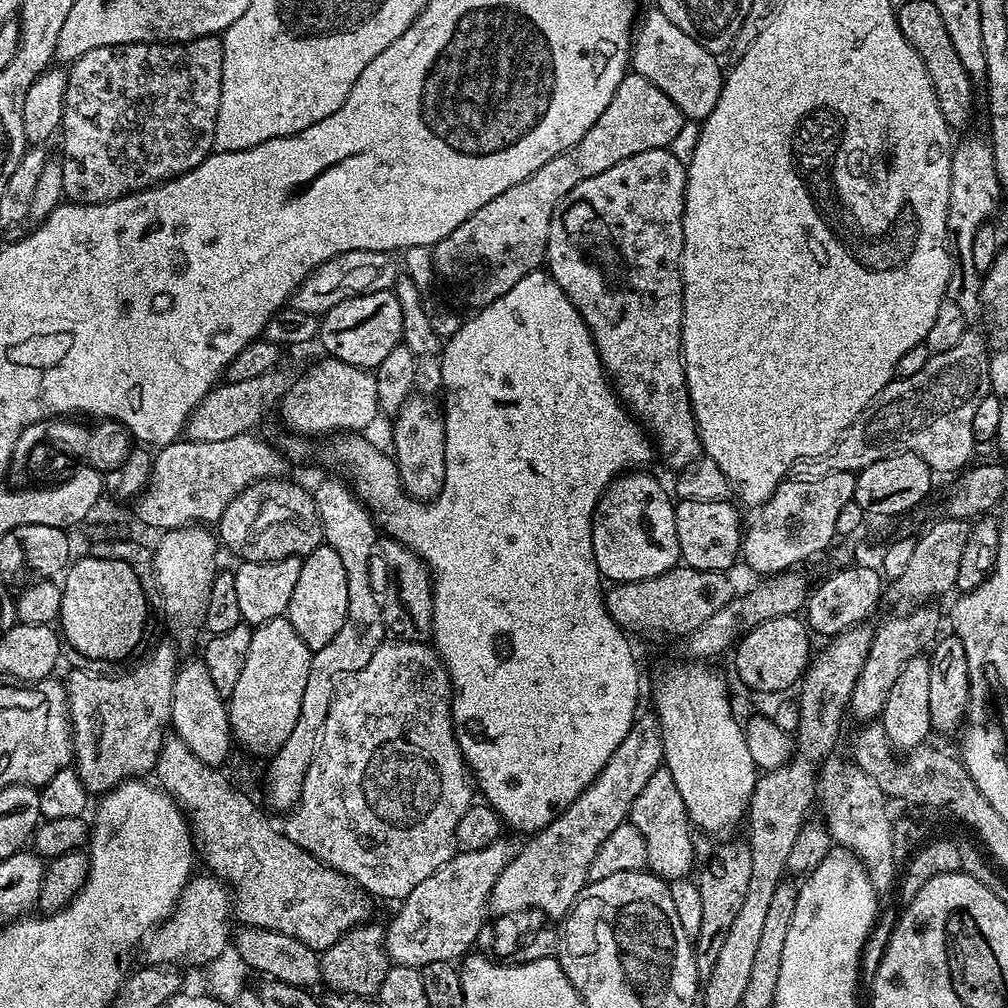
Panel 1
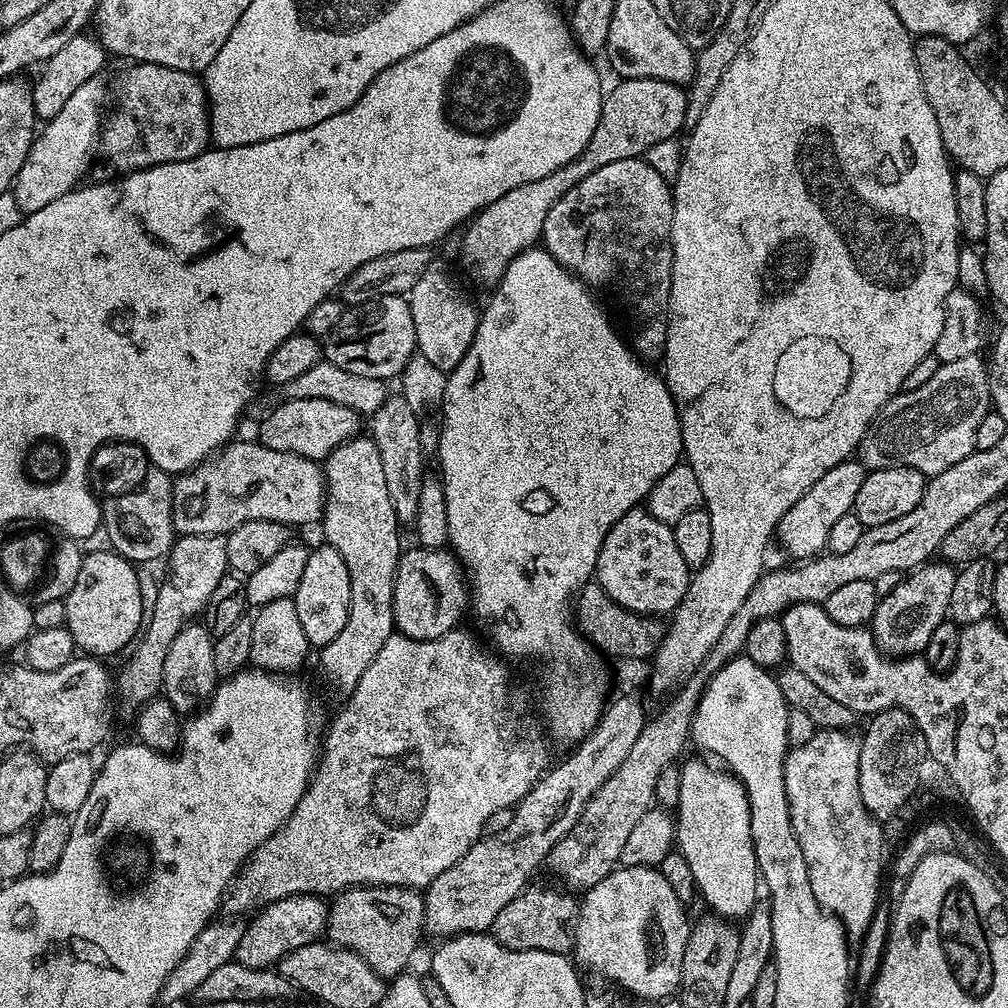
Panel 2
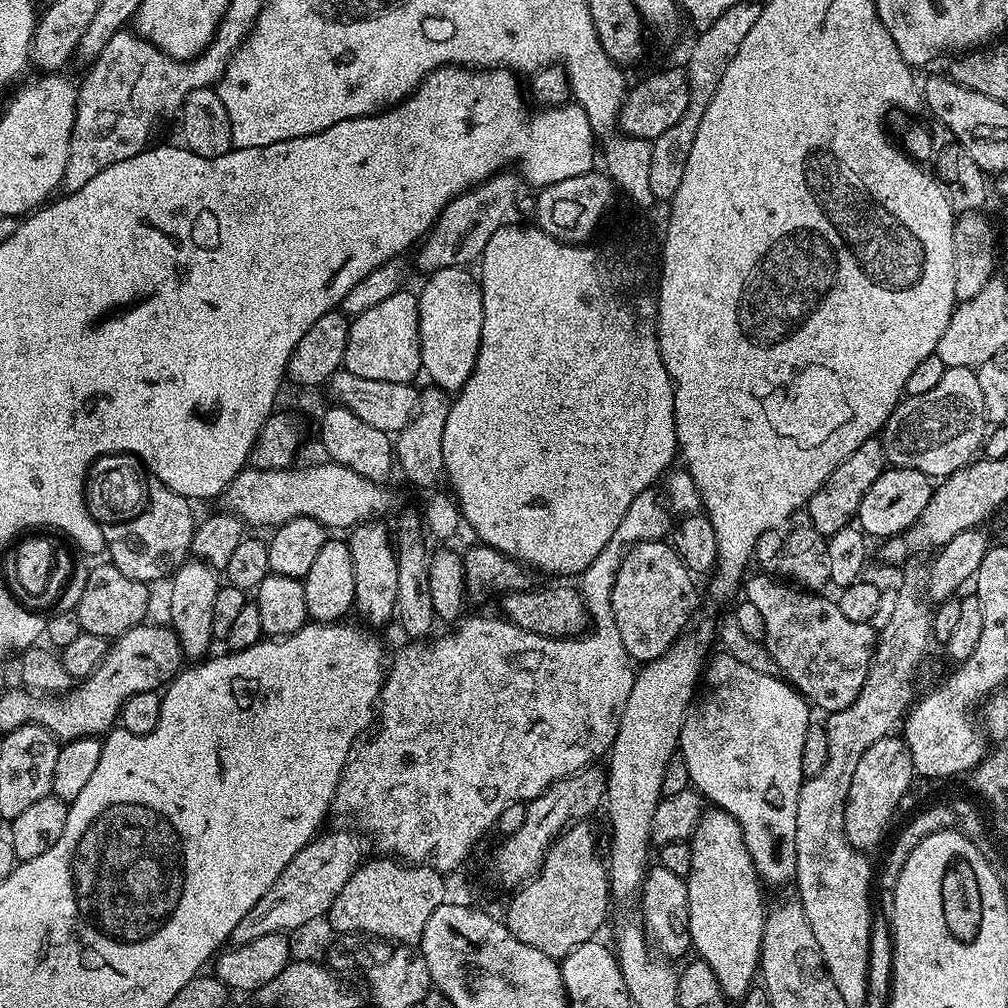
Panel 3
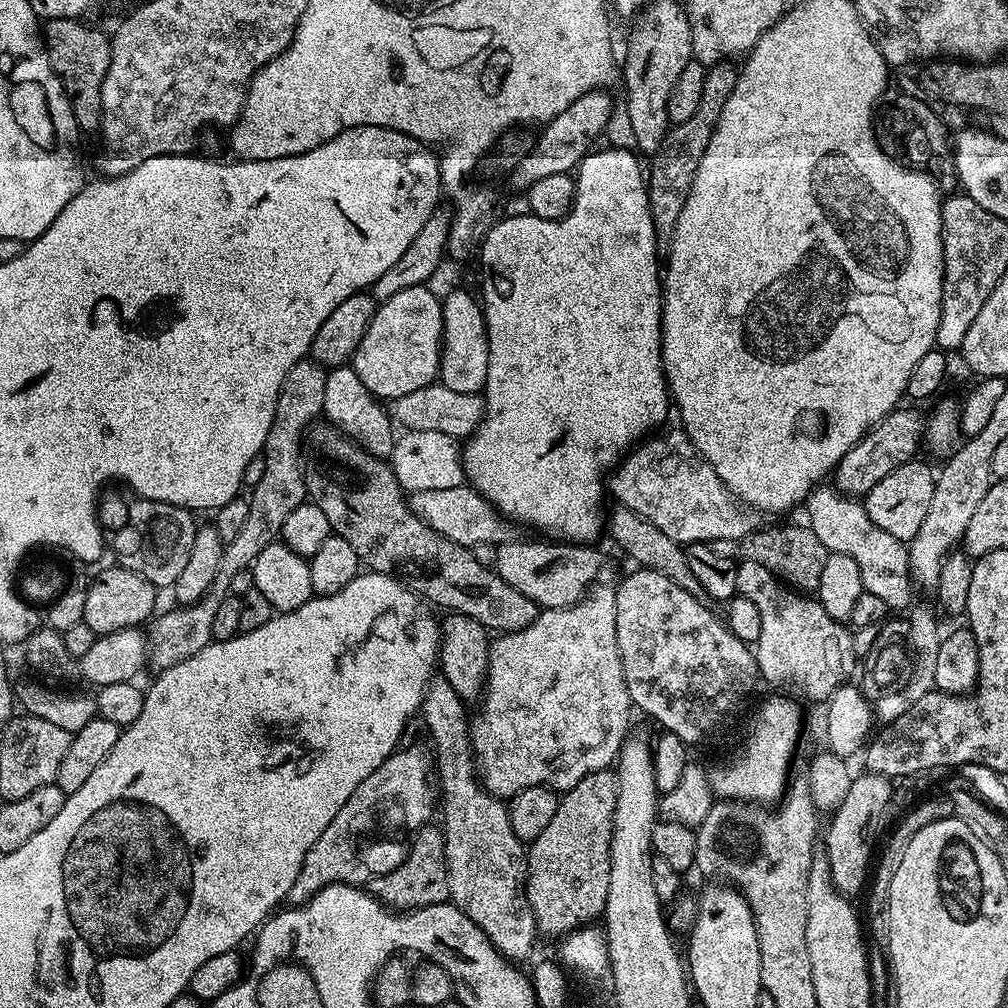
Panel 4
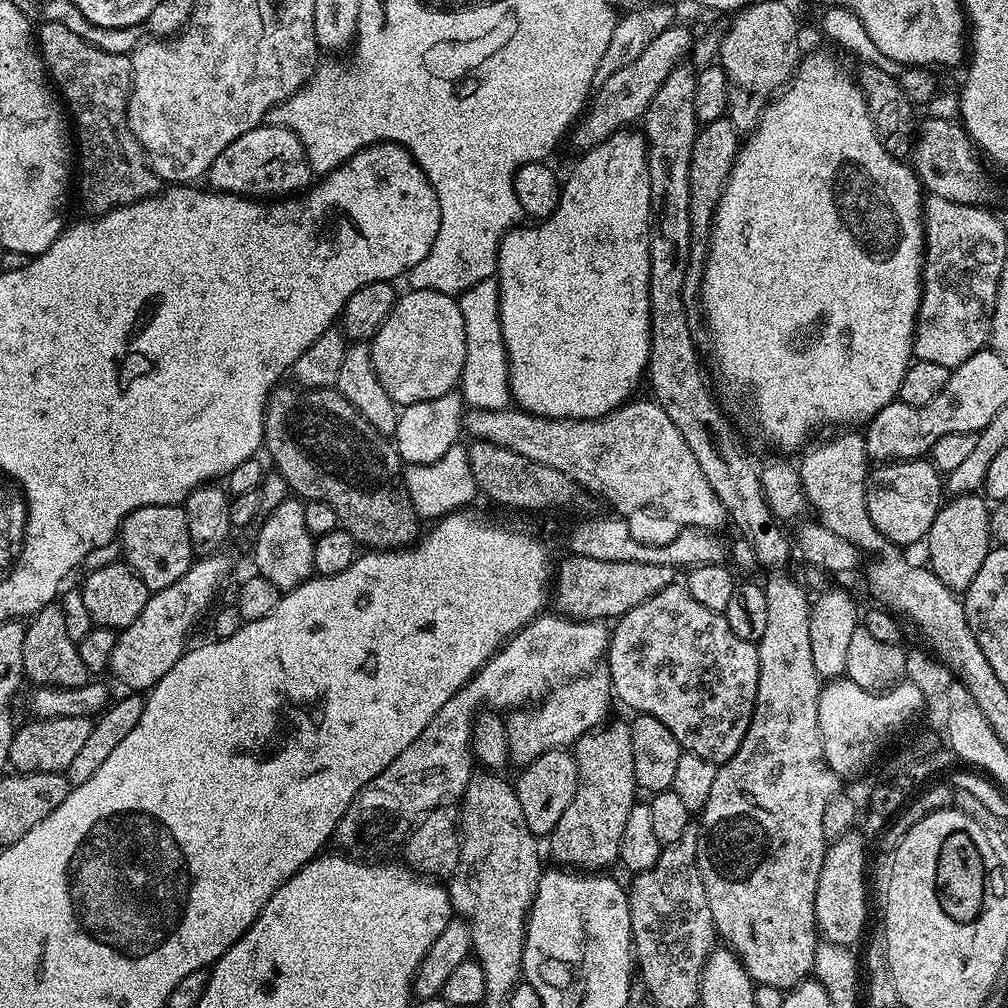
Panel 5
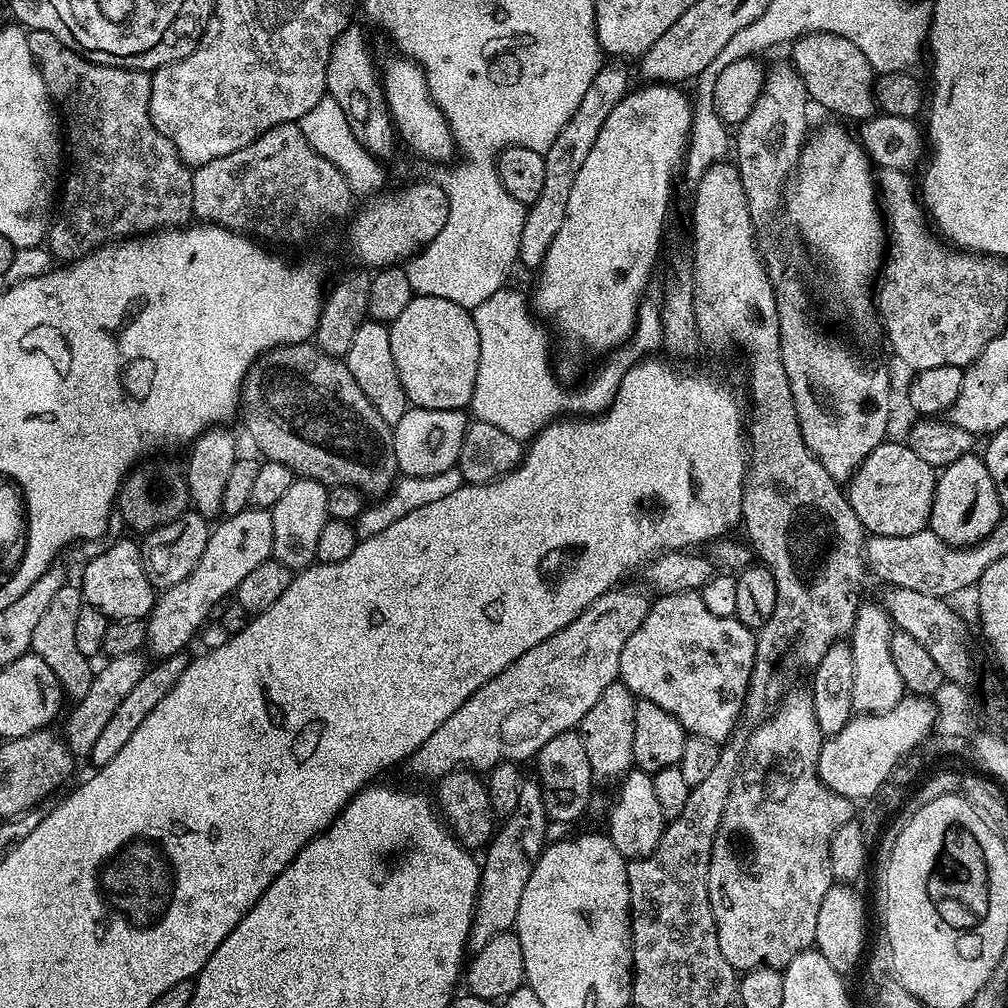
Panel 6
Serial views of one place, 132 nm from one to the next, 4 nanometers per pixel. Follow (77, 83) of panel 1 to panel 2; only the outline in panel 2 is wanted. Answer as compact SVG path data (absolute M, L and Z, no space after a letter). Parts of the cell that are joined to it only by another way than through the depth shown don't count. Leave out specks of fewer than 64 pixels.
M133 63L130 68L126 69L120 76L116 88L114 84L114 96L116 92L116 109L112 113L107 113L106 119L103 121L100 129L100 138L98 141L99 151L104 151L104 156L108 159L108 164L112 168L117 168L117 173L127 174L136 172L139 168L149 168L150 166L158 166L166 162L182 162L194 158L200 152L205 151L210 144L210 99L207 92L204 91L204 81L195 72L183 72L178 69L170 69L166 66L146 63Z

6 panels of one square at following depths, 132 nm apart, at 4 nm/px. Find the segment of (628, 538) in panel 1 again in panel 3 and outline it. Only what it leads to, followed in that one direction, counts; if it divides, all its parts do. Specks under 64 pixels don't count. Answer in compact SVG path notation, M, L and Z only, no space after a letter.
M664 540L638 542L628 550L618 566L618 574L614 578L614 586L610 594L610 602L614 610L614 622L618 626L618 634L622 634L622 646L626 646L629 656L636 662L657 660L670 646L680 639L692 611L696 608L696 584L693 573L682 562L682 558Z

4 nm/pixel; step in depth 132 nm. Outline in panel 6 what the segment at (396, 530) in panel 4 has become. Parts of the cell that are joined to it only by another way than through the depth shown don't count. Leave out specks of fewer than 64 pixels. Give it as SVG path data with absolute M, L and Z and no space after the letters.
M305 342L302 344L288 344L285 348L275 348L267 356L259 361L258 366L253 367L249 372L247 381L242 389L242 416L244 412L244 428L248 431L250 439L256 443L256 448L261 452L264 460L280 462L292 472L293 477L313 480L319 484L333 488L352 488L354 491L363 494L365 497L383 496L387 497L393 491L398 480L398 471L395 460L395 450L392 445L393 429L374 410L370 398L362 394L362 386L354 382L354 374L350 374L347 363L343 359L328 356L321 348L317 348L315 343Z

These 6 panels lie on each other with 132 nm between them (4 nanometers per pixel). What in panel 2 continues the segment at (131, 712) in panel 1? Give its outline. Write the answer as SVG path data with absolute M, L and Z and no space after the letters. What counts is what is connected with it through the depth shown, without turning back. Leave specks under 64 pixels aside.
M210 534L177 535L176 541L172 543L172 551L166 557L167 564L168 577L159 581L157 600L150 606L146 627L138 643L131 649L132 657L125 662L120 676L118 672L114 680L119 703L121 700L131 710L139 710L147 700L153 700L161 691L166 653L174 638L178 638L180 631L203 613L206 602L210 602L210 594L214 594L220 579L229 575L226 539L224 536Z

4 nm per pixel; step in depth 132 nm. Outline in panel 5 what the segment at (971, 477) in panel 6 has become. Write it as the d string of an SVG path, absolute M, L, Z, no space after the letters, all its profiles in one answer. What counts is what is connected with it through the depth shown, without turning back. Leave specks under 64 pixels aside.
M980 494L954 496L940 505L926 537L926 564L932 569L938 582L942 582L942 586L946 586L951 592L967 592L970 582L974 582L974 574L978 574L982 562L986 562L986 554L990 551L989 515L989 501Z

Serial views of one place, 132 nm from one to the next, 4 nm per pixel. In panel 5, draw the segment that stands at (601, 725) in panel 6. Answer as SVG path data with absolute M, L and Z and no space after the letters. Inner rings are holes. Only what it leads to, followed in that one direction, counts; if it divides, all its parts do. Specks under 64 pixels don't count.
M613 719L587 732L574 745L574 755L580 781L574 790L574 802L566 806L566 814L547 837L546 848L552 851L557 865L568 870L608 870L620 859L622 830L626 818L638 803L634 778L634 750L630 746L631 723ZM613 723L613 724L612 724Z

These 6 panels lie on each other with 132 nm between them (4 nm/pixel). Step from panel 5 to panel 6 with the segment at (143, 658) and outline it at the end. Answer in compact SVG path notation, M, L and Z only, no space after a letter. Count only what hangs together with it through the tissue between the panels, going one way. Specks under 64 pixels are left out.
M249 506L220 522L217 528L215 525L209 531L206 550L202 558L198 558L198 566L194 566L194 570L182 582L178 582L178 586L161 591L151 616L147 617L146 648L156 658L181 655L184 647L195 638L196 631L208 624L208 615L214 604L231 597L242 578L271 557L274 542L271 511Z

